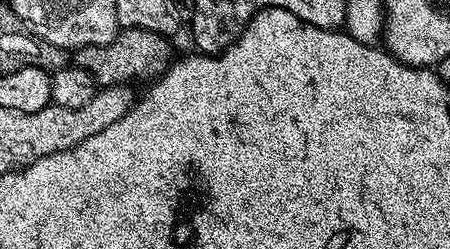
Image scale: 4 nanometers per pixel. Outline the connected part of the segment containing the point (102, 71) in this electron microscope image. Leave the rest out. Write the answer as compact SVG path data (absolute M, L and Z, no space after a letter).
M121 29L110 45L92 45L74 52L73 61L92 75L98 86L132 86L133 81L152 82L169 68L175 52L169 46L168 36L142 29Z

